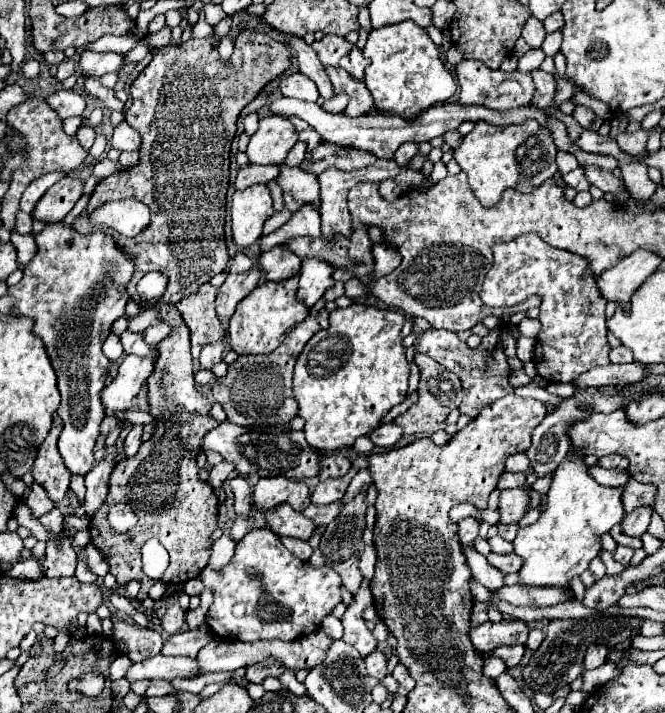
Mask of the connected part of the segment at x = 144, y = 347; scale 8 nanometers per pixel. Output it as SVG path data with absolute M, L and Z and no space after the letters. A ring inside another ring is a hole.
M124 331L120 335L120 341L122 341L122 347L124 347L124 355L138 355L138 357L146 357L150 355L150 345L144 343L142 339L142 333L130 333L130 331Z

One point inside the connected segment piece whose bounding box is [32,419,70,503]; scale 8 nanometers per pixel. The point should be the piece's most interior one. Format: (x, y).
(49, 471)

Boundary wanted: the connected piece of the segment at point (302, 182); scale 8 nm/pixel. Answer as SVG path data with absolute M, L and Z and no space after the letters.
M280 165L280 175L276 183L284 191L284 207L292 213L306 201L316 201L318 205L318 179L298 167Z

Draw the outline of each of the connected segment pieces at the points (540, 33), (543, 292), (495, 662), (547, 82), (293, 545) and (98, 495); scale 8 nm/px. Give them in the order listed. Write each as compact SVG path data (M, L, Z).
M530 17L522 29L522 37L526 39L526 43L530 47L540 47L544 41L544 35L546 35L546 31L544 31L542 21L538 21L536 17Z
M534 233L520 235L520 237L512 239L510 243L502 243L498 247L494 247L494 263L484 279L480 297L488 307L512 307L512 305L526 301L532 295L542 297L540 317L538 317L542 323L542 329L540 329L538 339L536 339L536 349L534 349L532 361L538 369L538 375L546 381L572 381L596 365L610 363L608 361L610 345L606 341L608 329L606 329L606 313L604 313L606 299L598 291L596 275L590 273L588 267L590 267L588 259L584 259L576 253L564 251L564 249L550 247Z
M484 657L484 675L488 675L490 679L496 679L502 671L506 671L506 665L502 659L496 657Z
M534 69L532 79L536 85L536 93L532 97L532 103L538 107L550 107L552 99L554 99L554 91L556 91L554 77L542 69Z
M282 537L282 543L284 543L284 547L294 555L294 557L298 557L298 559L302 559L302 561L308 561L310 559L310 555L312 555L312 547L306 543L306 541L298 541L298 539L290 539L290 537Z
M106 457L90 471L90 475L84 477L86 493L83 507L90 517L105 503L108 494L108 477L113 469L112 457Z

